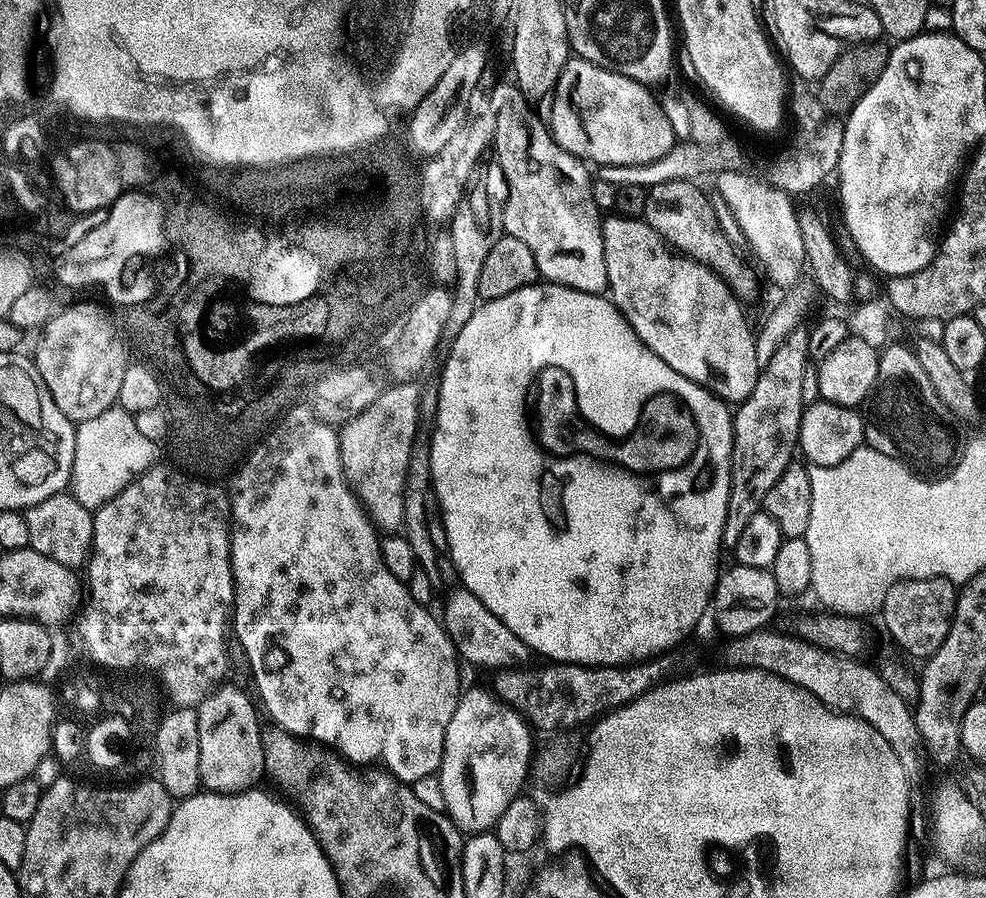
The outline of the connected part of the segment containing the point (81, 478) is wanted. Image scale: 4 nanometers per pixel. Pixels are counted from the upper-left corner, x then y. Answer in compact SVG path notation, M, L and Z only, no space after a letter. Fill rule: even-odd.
M113 406L98 414L98 418L76 424L75 468L72 471L71 495L90 510L110 502L130 482L137 480L147 468L157 463L157 441L146 438L138 430L135 415L125 408Z

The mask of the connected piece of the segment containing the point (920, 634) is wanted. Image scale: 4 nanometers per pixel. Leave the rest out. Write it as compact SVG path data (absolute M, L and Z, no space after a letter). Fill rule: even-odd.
M945 576L922 578L921 580L900 580L890 590L886 590L882 617L884 628L892 635L892 640L904 652L912 656L927 658L942 646L942 638L950 630L950 622L956 609L957 585Z

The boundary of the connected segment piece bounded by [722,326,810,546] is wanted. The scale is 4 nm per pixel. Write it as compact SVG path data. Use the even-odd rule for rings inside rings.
M807 327L795 328L781 344L777 344L774 354L763 361L754 390L735 409L732 417L732 481L728 513L722 530L725 545L734 546L738 542L750 518L763 509L770 486L774 486L782 470L793 463L795 456L792 455L797 455L800 423L806 407L802 381L810 367L809 333Z

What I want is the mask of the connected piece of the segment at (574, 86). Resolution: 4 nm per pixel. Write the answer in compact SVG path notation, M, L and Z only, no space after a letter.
M569 59L551 93L552 117L546 123L562 150L593 165L634 166L660 160L677 143L670 122L647 87L589 60Z

